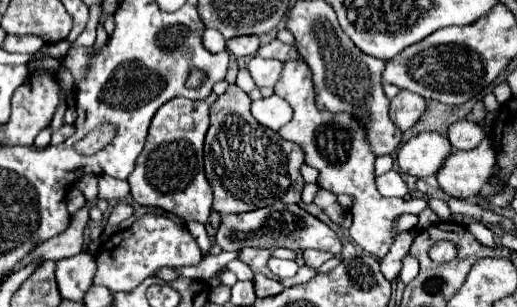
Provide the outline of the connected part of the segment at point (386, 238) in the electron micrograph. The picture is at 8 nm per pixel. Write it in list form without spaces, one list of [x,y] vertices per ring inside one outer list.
[[[288,61],[284,63],[284,73],[274,87],[274,93],[284,97],[290,107],[294,109],[294,117],[290,123],[286,123],[278,133],[282,139],[292,141],[302,147],[304,151],[304,163],[318,169],[318,185],[332,191],[334,195],[346,193],[354,199],[352,213],[352,227],[350,237],[368,253],[376,257],[386,257],[390,251],[390,245],[394,241],[392,235],[392,221],[396,215],[402,213],[420,213],[426,209],[424,199],[390,199],[382,197],[376,189],[376,175],[374,175],[374,155],[368,149],[368,143],[364,141],[364,129],[352,121],[352,117],[344,115],[332,115],[332,113],[318,113],[314,103],[314,87],[312,87],[312,73],[306,63]]]

